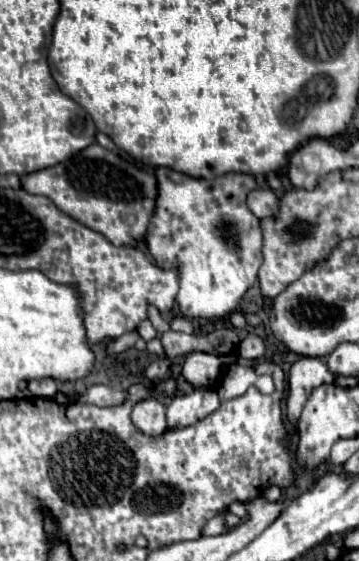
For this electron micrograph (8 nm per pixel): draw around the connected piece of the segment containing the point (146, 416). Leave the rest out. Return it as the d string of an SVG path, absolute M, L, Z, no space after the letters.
M145 398L141 400L133 412L131 412L131 420L133 424L149 436L157 436L163 434L167 430L167 422L165 422L165 404L157 398Z

